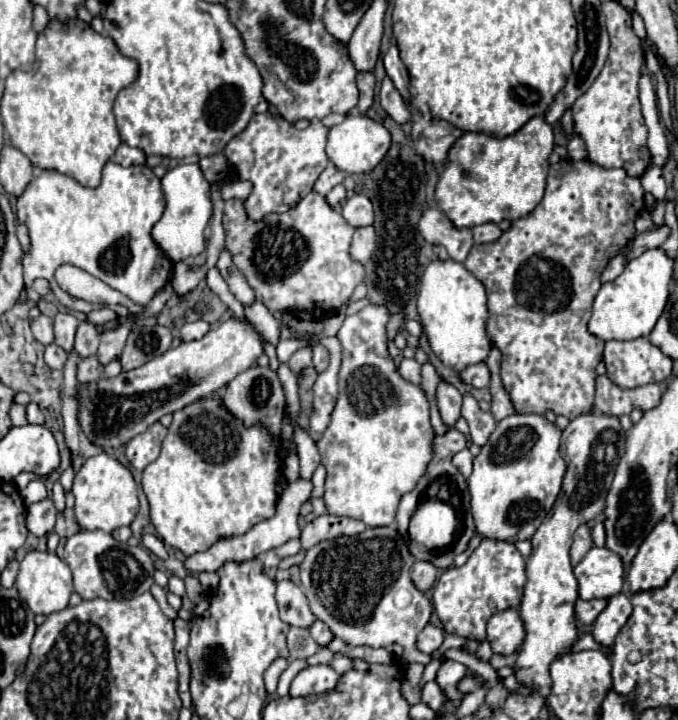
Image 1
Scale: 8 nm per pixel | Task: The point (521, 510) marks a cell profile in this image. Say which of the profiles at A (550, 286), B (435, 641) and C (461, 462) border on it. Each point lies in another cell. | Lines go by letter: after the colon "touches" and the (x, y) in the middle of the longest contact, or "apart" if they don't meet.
A: touches (529, 413)
B: apart
C: touches (471, 467)

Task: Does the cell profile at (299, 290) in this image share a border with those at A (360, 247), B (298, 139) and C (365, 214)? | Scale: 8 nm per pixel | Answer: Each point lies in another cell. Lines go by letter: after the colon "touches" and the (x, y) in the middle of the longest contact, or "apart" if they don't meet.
A: touches (350, 252)
B: touches (272, 211)
C: touches (345, 219)

